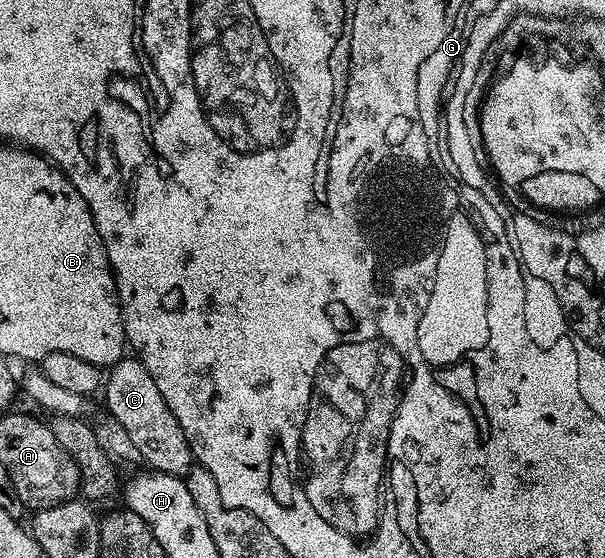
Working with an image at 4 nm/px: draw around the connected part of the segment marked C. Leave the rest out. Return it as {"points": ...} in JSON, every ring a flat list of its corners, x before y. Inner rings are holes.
{"points":[[129,355,114,363,108,372,104,393,109,415,127,431,150,470,178,477,186,476,191,471,195,460,189,439,140,359]]}

